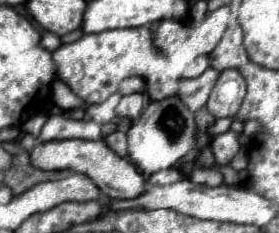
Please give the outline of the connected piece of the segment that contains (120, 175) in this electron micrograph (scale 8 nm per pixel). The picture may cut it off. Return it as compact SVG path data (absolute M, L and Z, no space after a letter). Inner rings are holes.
M66 139L66 141L40 143L30 151L30 159L32 159L32 165L38 169L70 169L70 175L72 173L88 175L98 185L104 199L112 199L112 201L136 199L148 189L146 175L142 175L132 161L118 157L114 151L110 151L104 141Z

